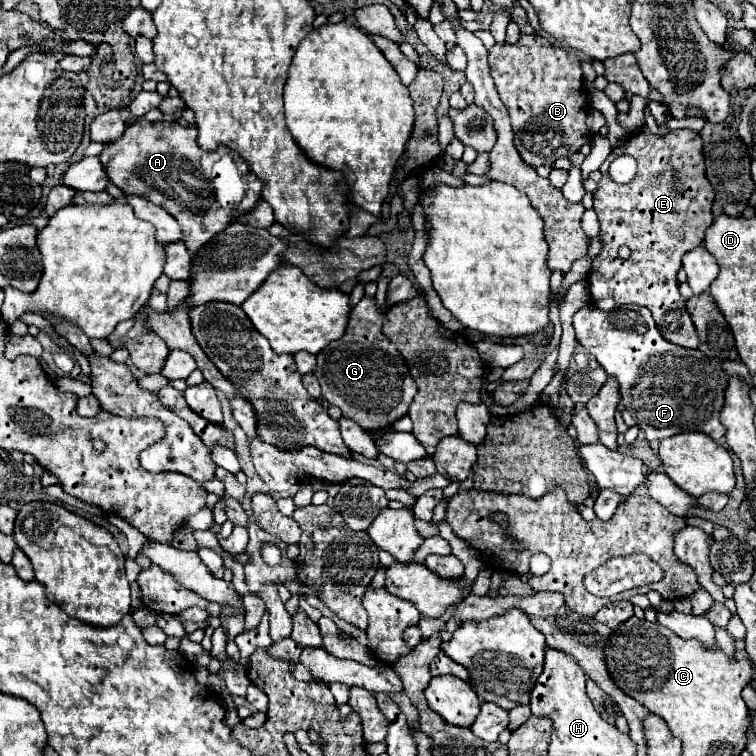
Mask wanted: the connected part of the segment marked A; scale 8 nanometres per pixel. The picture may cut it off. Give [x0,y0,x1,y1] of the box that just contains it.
[99,119,263,253]

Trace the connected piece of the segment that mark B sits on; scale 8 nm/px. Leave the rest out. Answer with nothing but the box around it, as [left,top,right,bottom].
[489,33,591,167]

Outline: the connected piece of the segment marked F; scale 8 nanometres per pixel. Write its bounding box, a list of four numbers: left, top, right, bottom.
[573,305,729,441]

